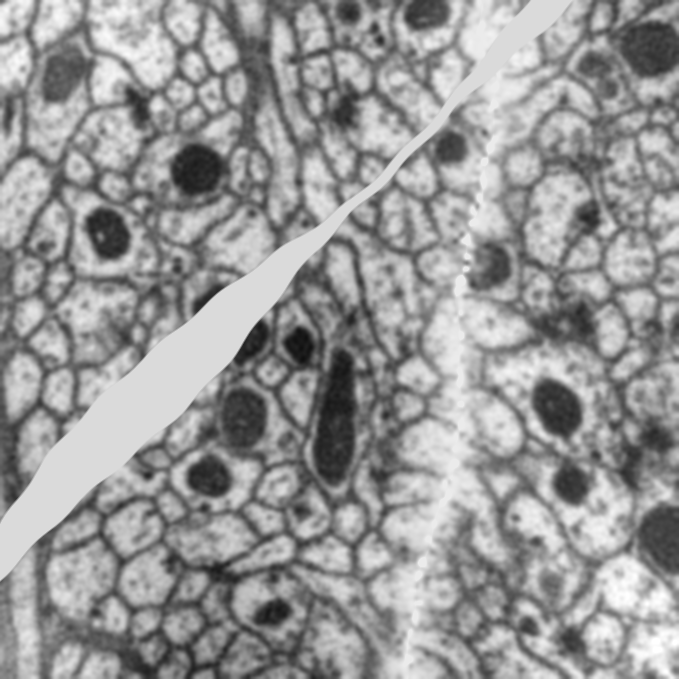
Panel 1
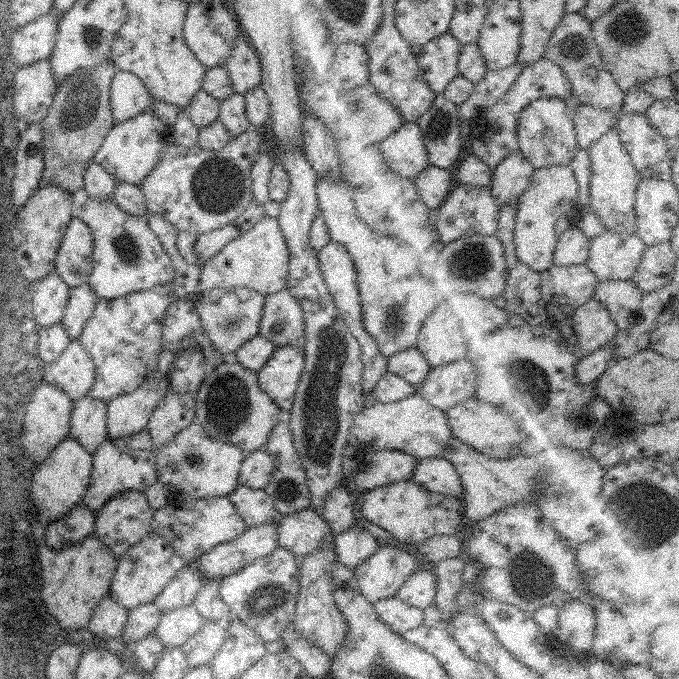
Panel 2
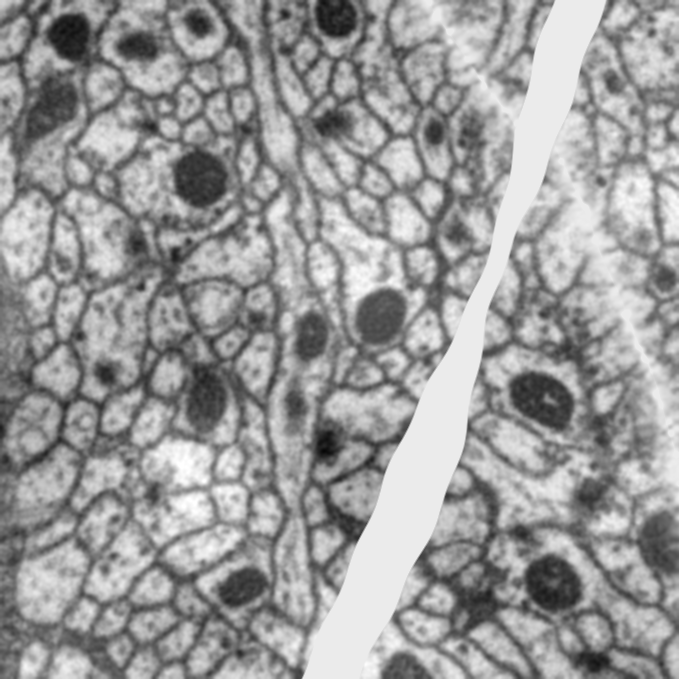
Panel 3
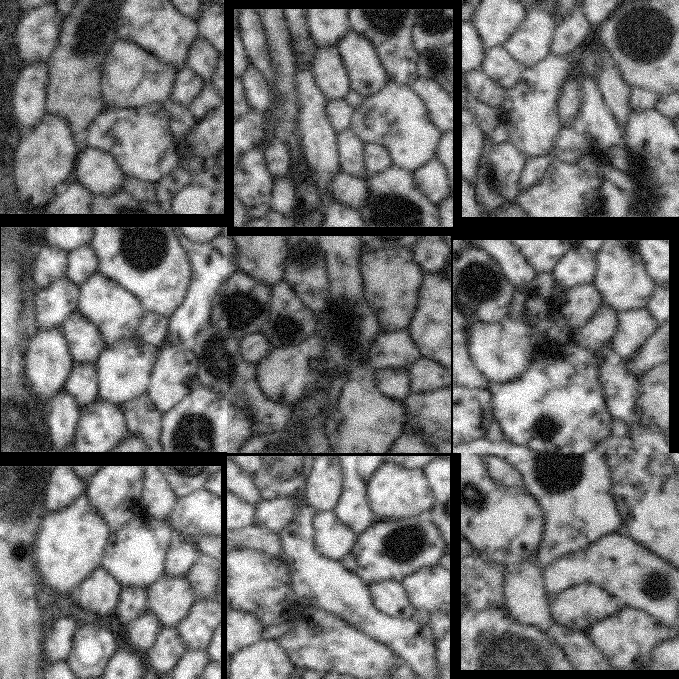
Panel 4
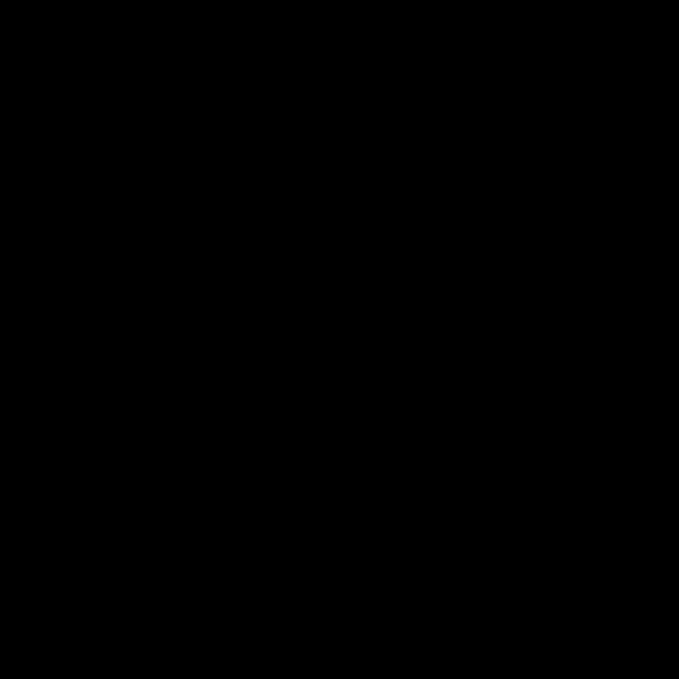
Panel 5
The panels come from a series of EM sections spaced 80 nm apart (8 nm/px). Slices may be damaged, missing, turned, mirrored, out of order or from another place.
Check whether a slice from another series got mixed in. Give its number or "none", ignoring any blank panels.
none

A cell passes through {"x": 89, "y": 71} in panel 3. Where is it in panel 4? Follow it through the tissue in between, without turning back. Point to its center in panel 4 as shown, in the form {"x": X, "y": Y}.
{"x": 130, "y": 79}

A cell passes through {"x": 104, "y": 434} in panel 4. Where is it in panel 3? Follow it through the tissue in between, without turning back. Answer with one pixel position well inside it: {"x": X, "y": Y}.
{"x": 116, "y": 471}

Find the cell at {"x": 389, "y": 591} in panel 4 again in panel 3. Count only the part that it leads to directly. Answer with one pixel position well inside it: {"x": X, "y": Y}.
{"x": 428, "y": 630}

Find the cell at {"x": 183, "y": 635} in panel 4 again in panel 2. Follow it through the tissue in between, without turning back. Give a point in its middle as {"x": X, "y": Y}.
{"x": 201, "y": 650}

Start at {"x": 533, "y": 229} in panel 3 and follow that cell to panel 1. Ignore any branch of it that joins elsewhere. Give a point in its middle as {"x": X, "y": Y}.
{"x": 524, "y": 167}

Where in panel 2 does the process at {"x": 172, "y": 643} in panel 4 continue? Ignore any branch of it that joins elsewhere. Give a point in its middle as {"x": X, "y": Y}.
{"x": 170, "y": 669}

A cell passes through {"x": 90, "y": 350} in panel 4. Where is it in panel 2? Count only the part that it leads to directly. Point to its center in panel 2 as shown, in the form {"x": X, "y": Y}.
{"x": 74, "y": 372}

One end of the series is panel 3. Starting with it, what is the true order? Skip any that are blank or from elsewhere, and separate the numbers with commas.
3, 2, 1, 4

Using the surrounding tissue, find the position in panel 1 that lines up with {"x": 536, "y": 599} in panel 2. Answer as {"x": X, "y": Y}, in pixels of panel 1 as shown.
{"x": 559, "y": 607}

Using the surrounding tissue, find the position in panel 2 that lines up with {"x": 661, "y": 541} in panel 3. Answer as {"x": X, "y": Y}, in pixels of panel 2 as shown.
{"x": 626, "y": 518}

